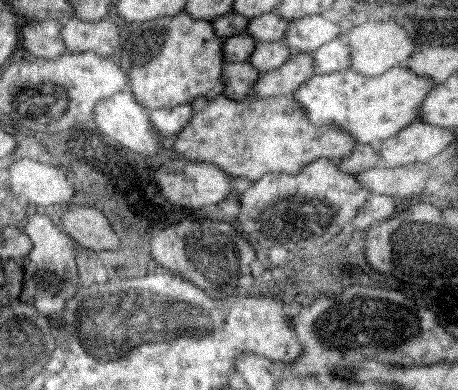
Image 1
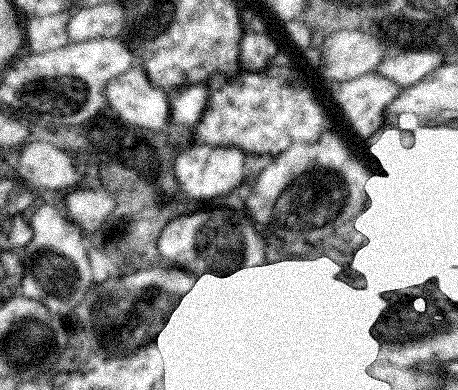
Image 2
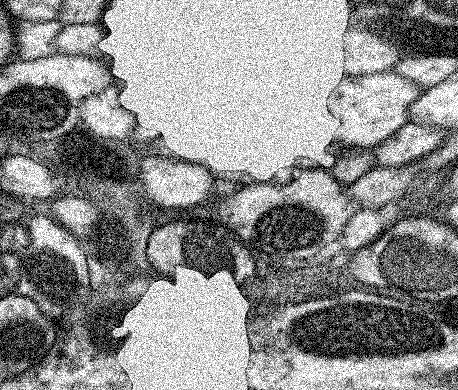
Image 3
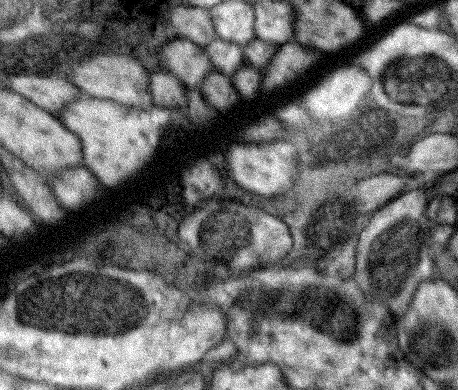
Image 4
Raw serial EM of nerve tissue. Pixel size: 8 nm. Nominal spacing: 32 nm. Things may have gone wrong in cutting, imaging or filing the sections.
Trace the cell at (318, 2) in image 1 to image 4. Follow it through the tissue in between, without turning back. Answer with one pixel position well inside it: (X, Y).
(195, 22)

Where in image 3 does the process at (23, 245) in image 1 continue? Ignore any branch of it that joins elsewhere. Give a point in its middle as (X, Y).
(14, 237)

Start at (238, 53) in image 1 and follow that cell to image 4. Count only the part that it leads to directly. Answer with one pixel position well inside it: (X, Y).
(249, 83)

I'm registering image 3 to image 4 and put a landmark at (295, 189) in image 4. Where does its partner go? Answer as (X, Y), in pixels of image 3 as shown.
(139, 200)

